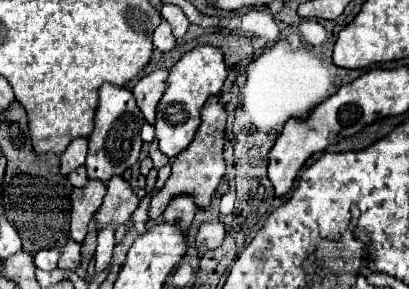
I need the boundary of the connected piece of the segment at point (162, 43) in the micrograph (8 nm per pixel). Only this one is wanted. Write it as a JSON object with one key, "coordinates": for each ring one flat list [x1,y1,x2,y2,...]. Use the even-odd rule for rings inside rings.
{"coordinates":[[162,21,154,31,154,47,158,47,160,51,172,51,176,47,176,39,166,21]]}

